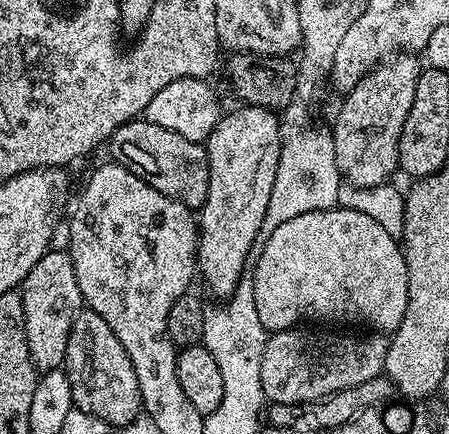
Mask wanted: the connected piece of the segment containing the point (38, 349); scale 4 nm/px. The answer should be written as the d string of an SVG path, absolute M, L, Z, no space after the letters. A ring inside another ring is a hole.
M50 248L27 271L21 280L19 292L23 299L23 323L27 331L27 347L31 351L33 365L41 373L62 368L67 355L67 339L71 335L73 321L83 308L79 279L75 279L75 267L64 248Z

